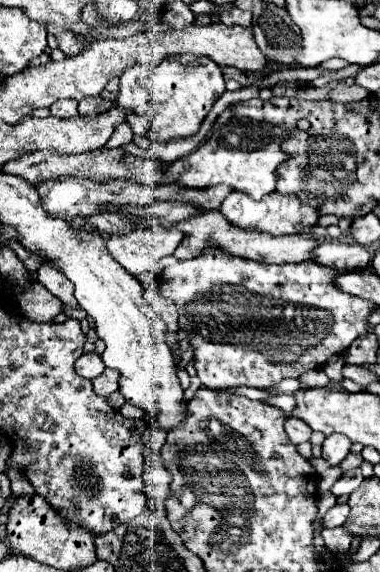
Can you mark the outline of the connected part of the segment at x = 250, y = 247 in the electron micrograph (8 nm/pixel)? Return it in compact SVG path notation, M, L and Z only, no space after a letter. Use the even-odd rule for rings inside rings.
M219 211L201 213L201 217L189 217L189 221L177 221L177 225L173 227L185 229L185 233L189 233L189 237L185 237L185 241L181 241L181 245L177 247L177 253L173 253L177 259L193 259L193 257L199 257L205 247L217 247L217 249L229 251L231 255L249 257L249 259L265 261L265 263L301 263L301 261L307 261L311 251L319 245L319 241L315 241L309 233L273 237L269 233L237 229Z

